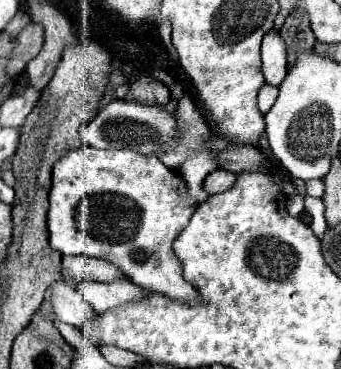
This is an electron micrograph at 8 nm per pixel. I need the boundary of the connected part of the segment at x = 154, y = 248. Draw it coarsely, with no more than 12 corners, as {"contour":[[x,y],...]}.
{"contour":[[129,149],[53,167],[49,243],[201,303],[173,239],[197,201]]}

